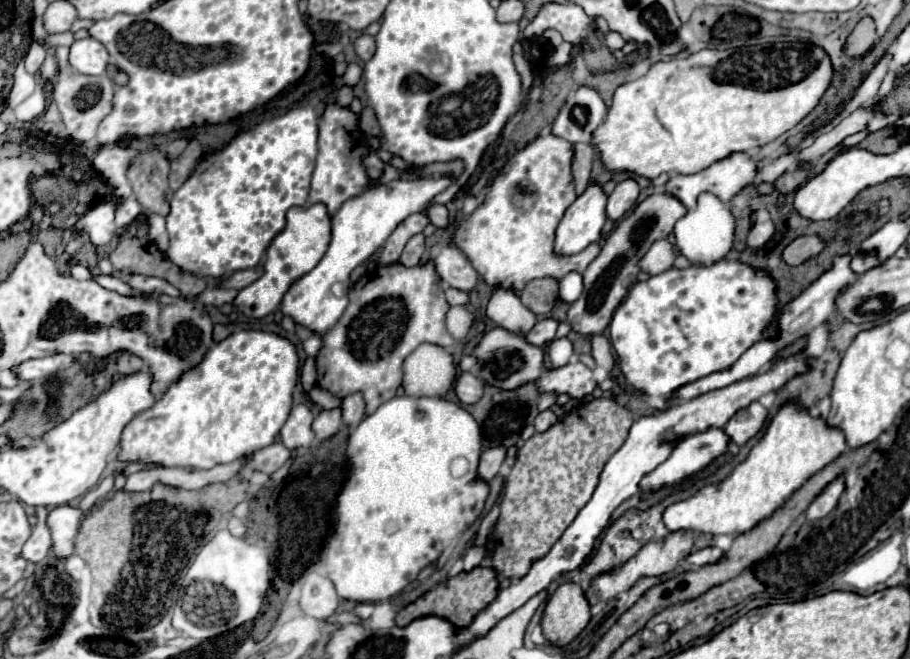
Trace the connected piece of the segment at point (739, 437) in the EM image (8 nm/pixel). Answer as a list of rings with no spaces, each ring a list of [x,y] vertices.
[[[751,403],[745,409],[739,409],[723,427],[723,431],[727,433],[727,437],[737,443],[743,445],[747,443],[765,423],[767,419],[767,409],[759,403]]]

